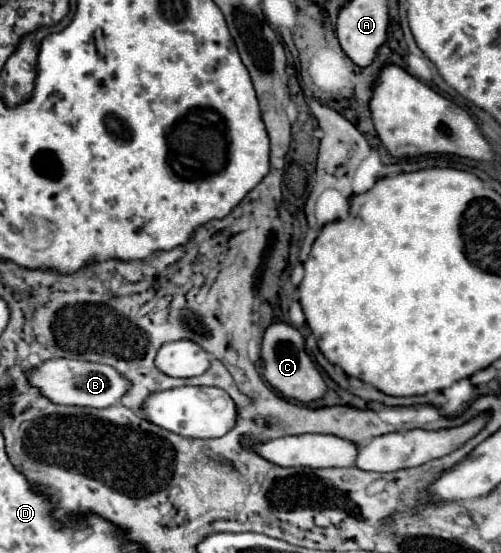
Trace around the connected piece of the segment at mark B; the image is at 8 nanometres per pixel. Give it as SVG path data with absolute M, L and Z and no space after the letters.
M49 359L25 373L31 387L35 387L43 397L55 405L81 405L81 407L109 407L119 401L129 389L129 381L121 379L117 371L109 365L75 361L75 359Z

